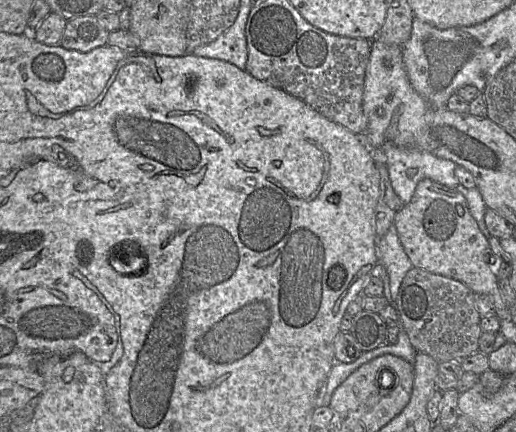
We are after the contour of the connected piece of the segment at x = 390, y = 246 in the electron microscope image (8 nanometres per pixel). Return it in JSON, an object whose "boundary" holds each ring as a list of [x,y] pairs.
{"boundary":[[[392,224],[385,235],[377,241],[378,260],[389,277],[391,298],[395,301],[406,273],[413,267]]]}

